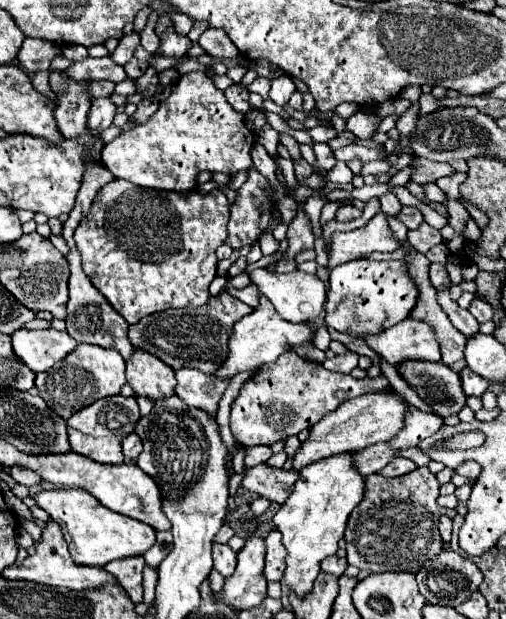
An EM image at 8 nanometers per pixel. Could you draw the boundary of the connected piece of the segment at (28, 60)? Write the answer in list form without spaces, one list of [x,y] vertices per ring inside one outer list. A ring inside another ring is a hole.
[[[26,38],[20,52],[18,52],[18,64],[26,72],[38,72],[48,70],[54,56],[60,52],[60,46],[48,40],[40,38]]]

